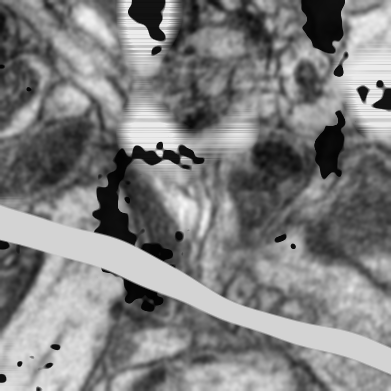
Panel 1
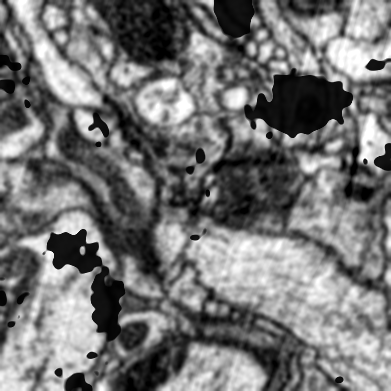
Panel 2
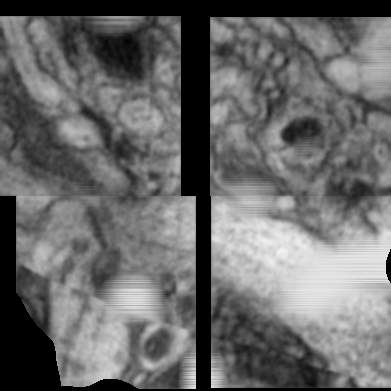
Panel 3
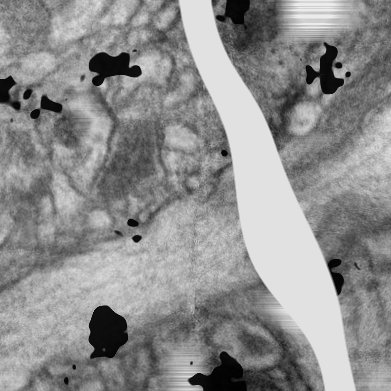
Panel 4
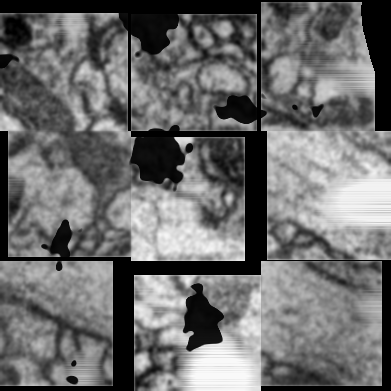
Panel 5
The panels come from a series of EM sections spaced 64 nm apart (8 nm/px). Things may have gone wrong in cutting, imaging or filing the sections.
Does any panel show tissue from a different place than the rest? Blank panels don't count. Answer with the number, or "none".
none

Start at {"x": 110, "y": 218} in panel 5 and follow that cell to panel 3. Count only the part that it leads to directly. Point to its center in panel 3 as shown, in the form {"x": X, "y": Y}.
{"x": 167, "y": 340}

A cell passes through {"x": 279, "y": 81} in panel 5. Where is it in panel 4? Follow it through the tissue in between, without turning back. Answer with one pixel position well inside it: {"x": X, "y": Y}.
{"x": 66, "y": 203}

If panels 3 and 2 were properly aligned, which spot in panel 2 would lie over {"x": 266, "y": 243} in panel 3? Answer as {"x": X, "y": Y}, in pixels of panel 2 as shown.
{"x": 235, "y": 257}

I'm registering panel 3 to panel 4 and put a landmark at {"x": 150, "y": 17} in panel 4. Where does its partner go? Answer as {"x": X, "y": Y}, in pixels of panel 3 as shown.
{"x": 233, "y": 30}

